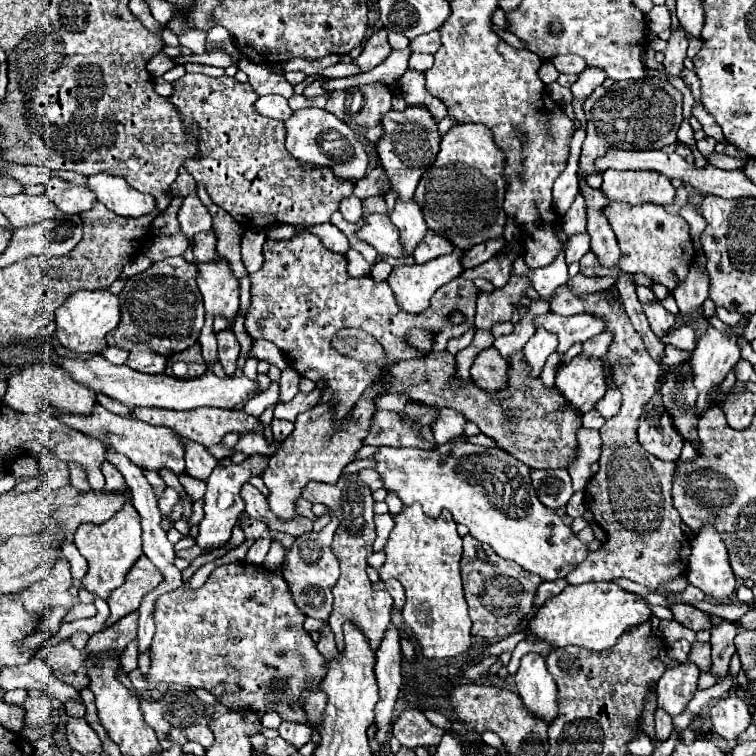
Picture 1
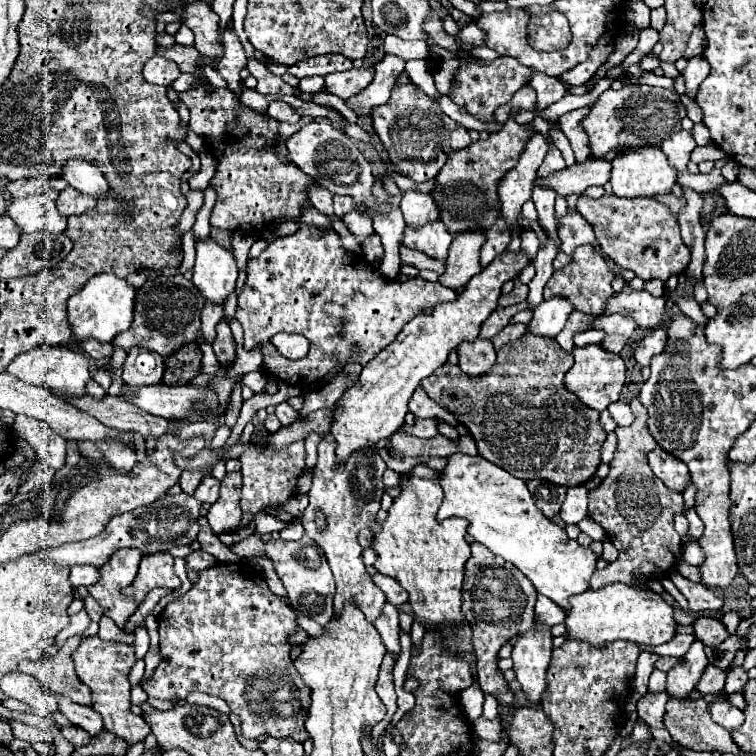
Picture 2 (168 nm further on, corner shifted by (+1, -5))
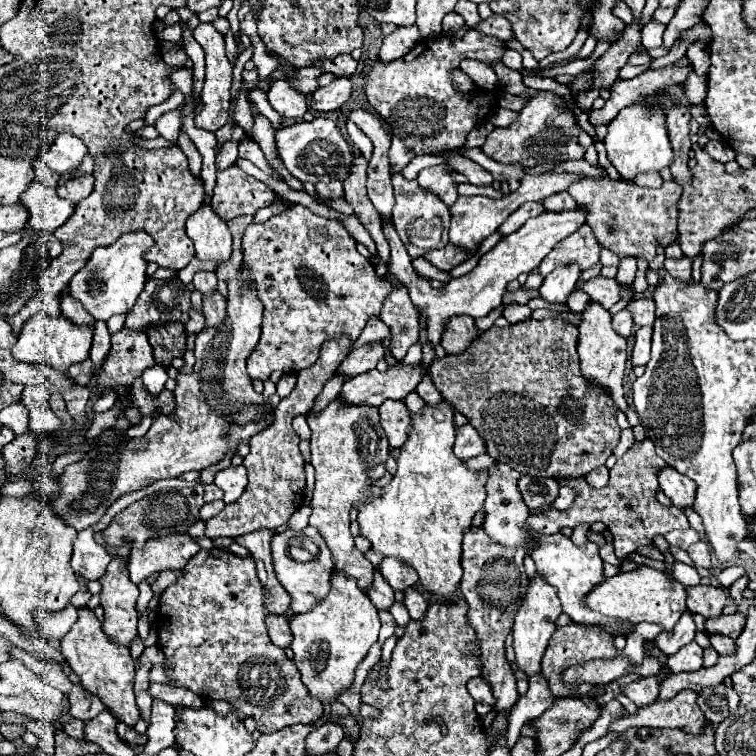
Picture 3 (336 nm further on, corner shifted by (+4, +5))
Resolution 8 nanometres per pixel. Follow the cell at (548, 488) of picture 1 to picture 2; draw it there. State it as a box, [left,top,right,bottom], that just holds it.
[527,479,567,519]

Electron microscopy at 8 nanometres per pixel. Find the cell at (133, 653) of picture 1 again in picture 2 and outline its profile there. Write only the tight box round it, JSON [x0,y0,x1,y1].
[135,627,149,659]

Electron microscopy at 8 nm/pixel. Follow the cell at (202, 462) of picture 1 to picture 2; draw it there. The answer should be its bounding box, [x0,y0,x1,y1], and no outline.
[193,475,219,503]

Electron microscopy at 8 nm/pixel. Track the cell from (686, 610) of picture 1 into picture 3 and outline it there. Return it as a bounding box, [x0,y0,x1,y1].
[706,613,746,639]

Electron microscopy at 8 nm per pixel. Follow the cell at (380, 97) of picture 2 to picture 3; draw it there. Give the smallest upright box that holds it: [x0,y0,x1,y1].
[380,25,420,61]

